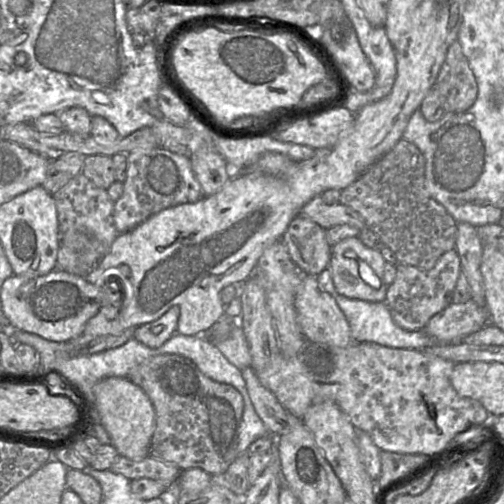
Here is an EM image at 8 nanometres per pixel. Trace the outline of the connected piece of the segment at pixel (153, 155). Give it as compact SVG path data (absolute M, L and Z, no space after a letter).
M161 147L135 150L127 154L127 177L123 193L114 203L113 219L118 233L129 232L164 209L201 199L203 190L197 181L188 157Z

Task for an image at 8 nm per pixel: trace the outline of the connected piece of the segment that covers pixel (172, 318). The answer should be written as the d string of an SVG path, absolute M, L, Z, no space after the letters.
M178 306L171 307L157 320L136 327L133 338L150 348L162 346L176 333L179 314Z

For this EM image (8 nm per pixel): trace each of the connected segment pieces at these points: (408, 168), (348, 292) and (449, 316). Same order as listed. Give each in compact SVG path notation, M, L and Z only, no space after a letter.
M402 138L354 183L341 190L340 203L351 207L362 216L367 227L394 252L399 263L429 270L444 253L455 249L457 222L430 196L425 184L425 166L426 161L420 150Z
M358 237L346 238L331 248L329 268L337 292L350 299L367 302L386 302L387 284L380 251L366 247Z
M470 299L465 303L450 303L434 315L422 330L438 342L450 344L460 342L488 323L487 309Z

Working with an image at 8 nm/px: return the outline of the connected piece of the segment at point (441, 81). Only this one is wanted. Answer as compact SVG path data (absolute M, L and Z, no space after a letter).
M457 39L447 50L434 86L445 112L464 112L477 98L476 78Z

